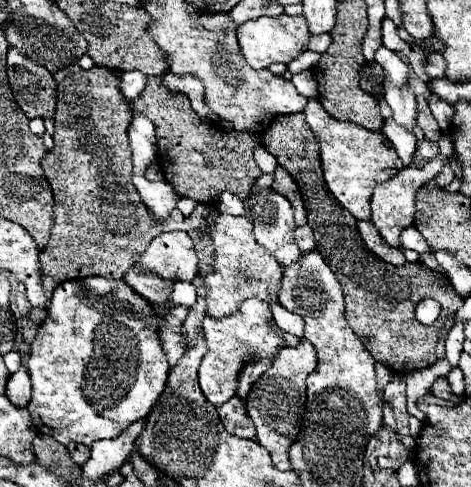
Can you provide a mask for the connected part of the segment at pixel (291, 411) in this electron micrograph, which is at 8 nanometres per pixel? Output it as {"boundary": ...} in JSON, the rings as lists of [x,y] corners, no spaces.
{"boundary":[[[307,339],[293,349],[283,349],[275,363],[259,377],[259,381],[251,387],[247,395],[247,413],[257,427],[257,441],[271,453],[271,459],[279,471],[289,471],[289,455],[287,449],[295,441],[303,411],[305,411],[305,379],[315,369],[317,355],[313,345]]]}

